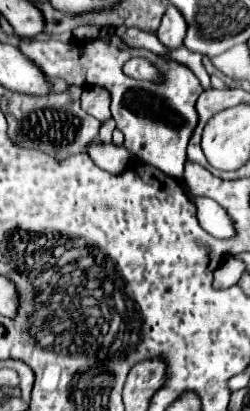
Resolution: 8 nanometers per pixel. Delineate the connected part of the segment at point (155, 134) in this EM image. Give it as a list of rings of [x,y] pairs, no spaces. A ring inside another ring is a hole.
[[[112,35],[110,41],[90,39],[90,41],[32,41],[22,39],[18,49],[34,61],[42,69],[42,73],[50,79],[64,79],[70,87],[78,85],[100,85],[112,95],[112,117],[116,119],[116,127],[124,133],[124,145],[138,162],[150,163],[167,175],[181,179],[187,160],[186,145],[198,123],[196,115],[196,99],[202,93],[202,85],[198,77],[184,65],[176,61],[166,61],[154,55],[148,49],[128,47],[118,35]],[[130,57],[146,57],[166,73],[166,85],[150,85],[146,81],[134,81],[122,73],[122,65]]]

